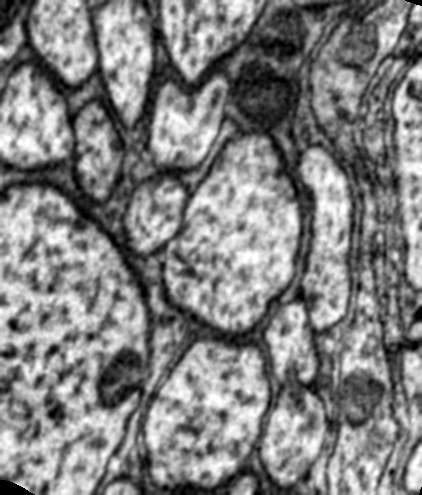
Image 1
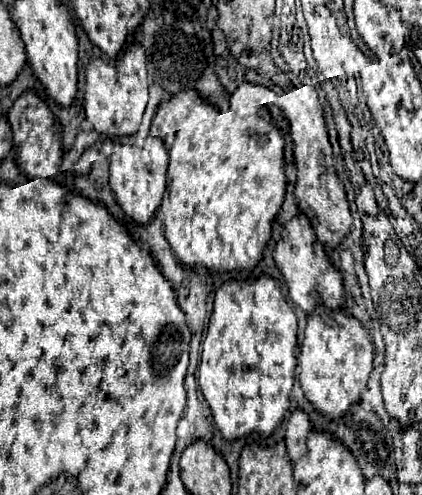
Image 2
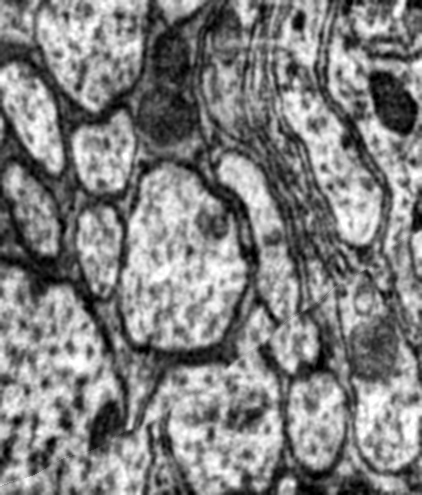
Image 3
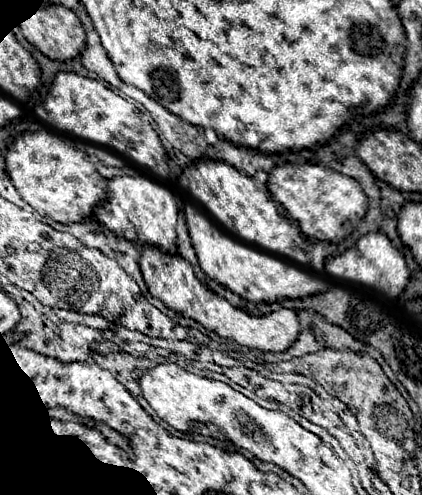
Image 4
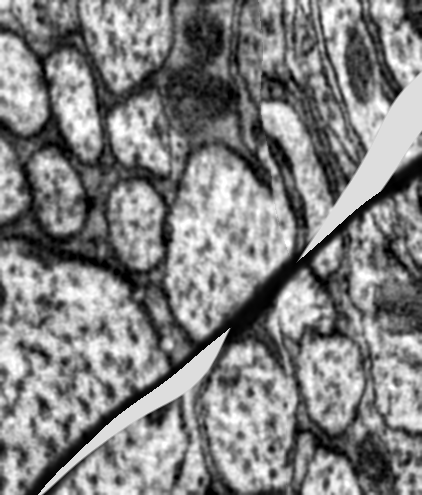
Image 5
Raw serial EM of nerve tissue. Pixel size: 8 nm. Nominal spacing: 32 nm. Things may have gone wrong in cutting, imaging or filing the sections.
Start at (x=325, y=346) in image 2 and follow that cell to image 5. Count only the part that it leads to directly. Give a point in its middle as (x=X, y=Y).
(x=331, y=374)

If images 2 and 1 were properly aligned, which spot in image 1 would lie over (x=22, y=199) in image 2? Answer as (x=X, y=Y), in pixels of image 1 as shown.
(x=37, y=210)

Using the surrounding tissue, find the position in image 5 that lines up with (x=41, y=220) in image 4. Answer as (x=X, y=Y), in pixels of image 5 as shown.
(x=369, y=362)

